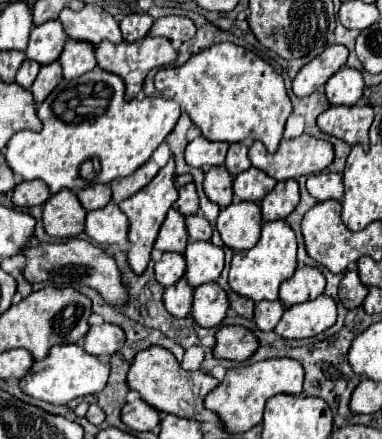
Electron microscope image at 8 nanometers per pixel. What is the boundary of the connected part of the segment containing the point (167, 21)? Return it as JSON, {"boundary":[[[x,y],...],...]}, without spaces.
{"boundary":[[[165,16],[155,20],[149,30],[149,36],[163,36],[171,42],[185,42],[191,40],[195,34],[195,24],[187,16]]]}

